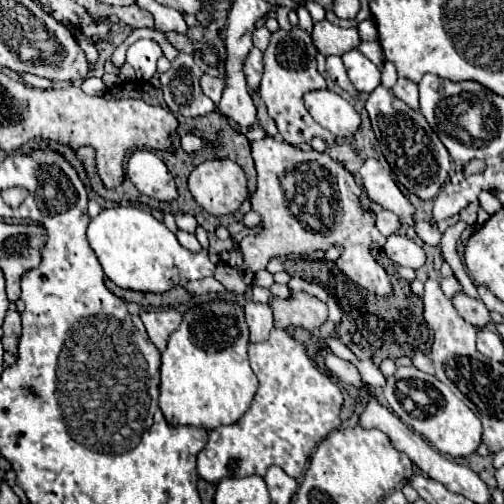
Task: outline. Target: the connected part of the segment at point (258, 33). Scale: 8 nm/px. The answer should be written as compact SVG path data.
M257 25L255 31L253 31L253 45L259 47L261 51L265 51L265 49L267 49L267 43L269 43L269 35L271 35L271 33L269 33L267 27Z

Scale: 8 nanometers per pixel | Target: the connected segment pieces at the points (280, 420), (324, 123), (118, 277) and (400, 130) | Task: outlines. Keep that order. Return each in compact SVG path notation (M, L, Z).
M273 329L267 341L249 343L249 361L251 369L259 377L259 391L255 393L251 407L239 421L213 429L209 433L205 449L197 457L197 471L209 483L217 483L223 477L265 475L271 465L279 465L287 475L299 477L303 473L311 449L341 425L339 411L343 405L343 395L339 387L331 381L327 373L317 369L317 365L307 355L305 345L293 339L285 329Z
M329 89L305 93L305 107L311 117L335 137L351 137L361 125L353 105Z
M133 205L103 209L97 217L91 219L87 227L87 239L103 267L105 277L123 289L163 293L173 285L203 279L215 271L215 265L209 261L205 249L199 253L185 249L175 239L173 231L169 231L149 211Z
M379 85L367 99L365 109L369 113L375 137L379 141L379 147L395 171L397 179L417 197L421 199L433 199L437 191L441 189L449 169L451 169L451 157L447 155L447 149L431 129L431 125L425 121L421 111L411 109L407 103L397 99L389 89Z

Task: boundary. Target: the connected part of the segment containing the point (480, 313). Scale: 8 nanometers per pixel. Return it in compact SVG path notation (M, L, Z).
M463 291L455 293L453 299L451 299L451 303L453 303L453 307L459 311L459 315L461 315L467 323L475 325L477 329L483 327L483 325L487 325L487 323L491 321L485 303L479 301L479 299L473 299L473 297L469 297L469 295L465 295Z

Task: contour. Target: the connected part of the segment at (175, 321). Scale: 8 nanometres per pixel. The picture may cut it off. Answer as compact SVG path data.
M169 307L167 311L153 311L153 309L141 311L139 317L141 317L141 321L143 321L143 325L145 325L147 333L149 333L151 343L159 351L163 351L163 347L167 345L167 337L173 331L177 331L177 327L179 327L179 323L183 319L181 313L177 309L173 309L173 307Z

